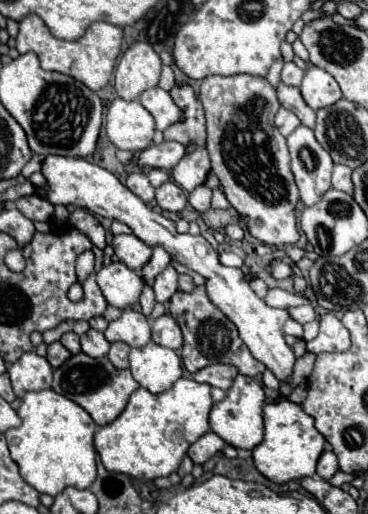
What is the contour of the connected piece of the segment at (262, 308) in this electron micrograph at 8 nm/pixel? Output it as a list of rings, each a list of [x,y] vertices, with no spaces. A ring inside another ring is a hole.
[[[47,155],[41,163],[41,173],[47,179],[46,198],[53,205],[83,207],[83,209],[87,209],[95,215],[119,219],[119,221],[127,223],[141,241],[147,241],[147,245],[151,245],[151,247],[153,245],[165,247],[173,259],[183,263],[187,269],[203,275],[207,279],[209,299],[237,325],[239,335],[241,335],[243,343],[249,347],[251,355],[255,359],[259,359],[269,371],[273,371],[273,375],[279,381],[283,381],[283,383],[291,381],[295,355],[293,355],[291,347],[285,343],[285,335],[283,335],[283,323],[287,321],[287,311],[285,309],[273,309],[263,299],[259,299],[251,291],[249,283],[243,279],[243,271],[233,269],[233,267],[223,267],[219,263],[217,251],[201,235],[193,237],[189,233],[185,233],[185,235],[177,233],[175,223],[171,219],[149,209],[113,173],[99,167],[97,163],[89,163],[87,159]]]

